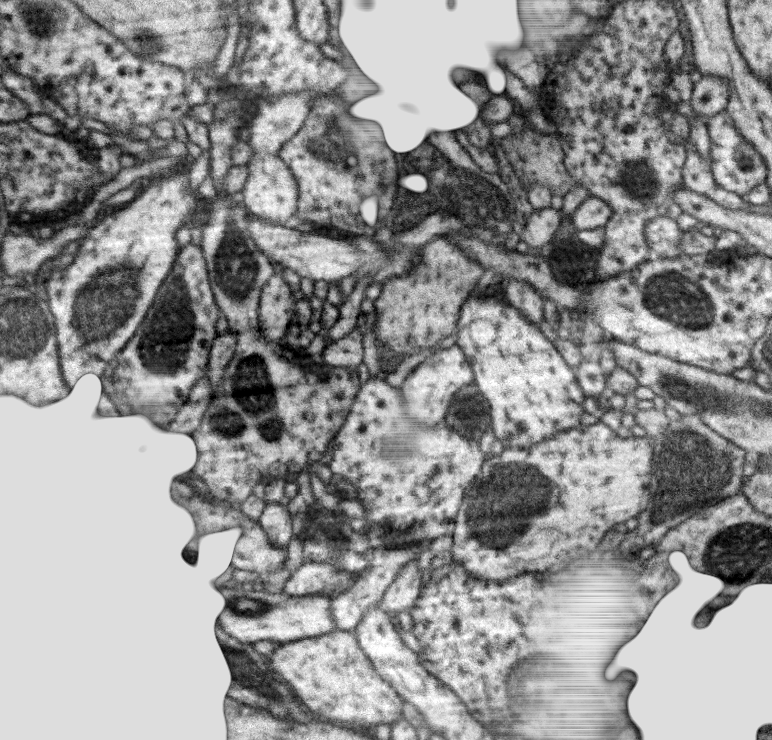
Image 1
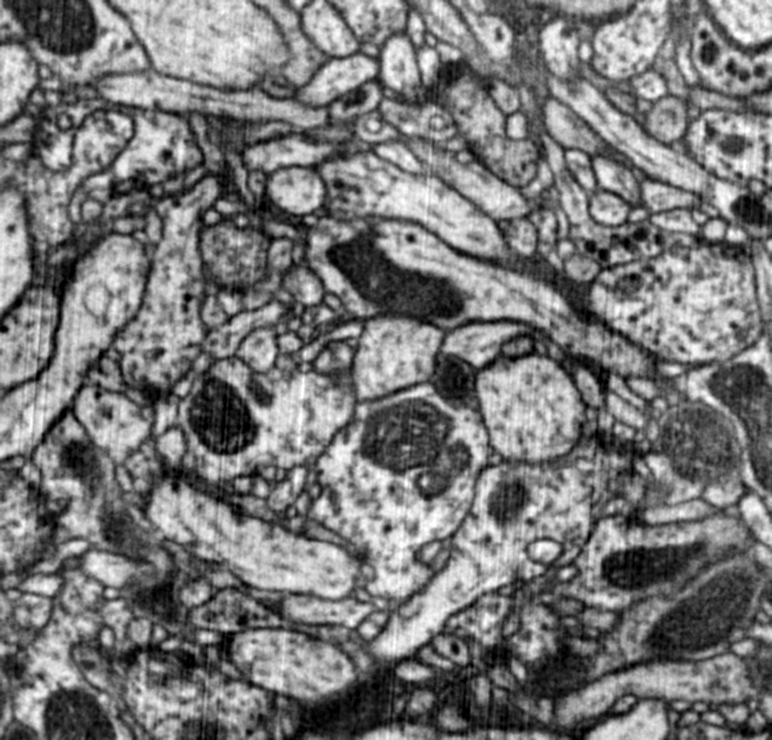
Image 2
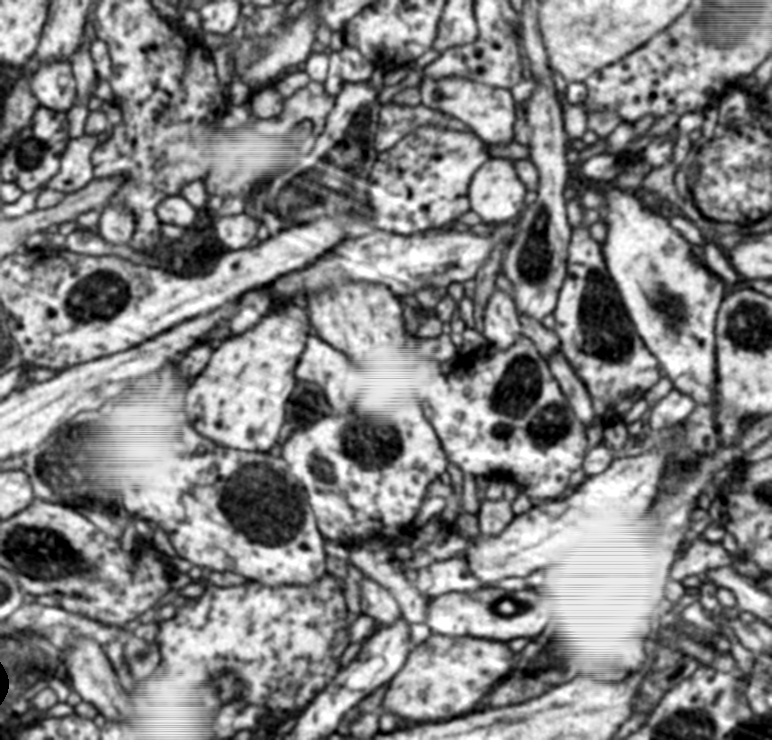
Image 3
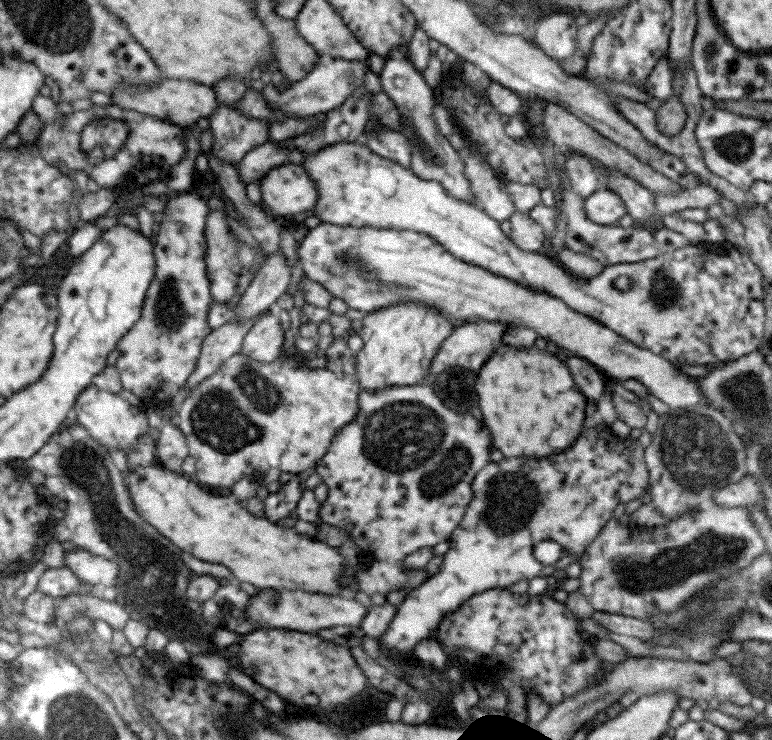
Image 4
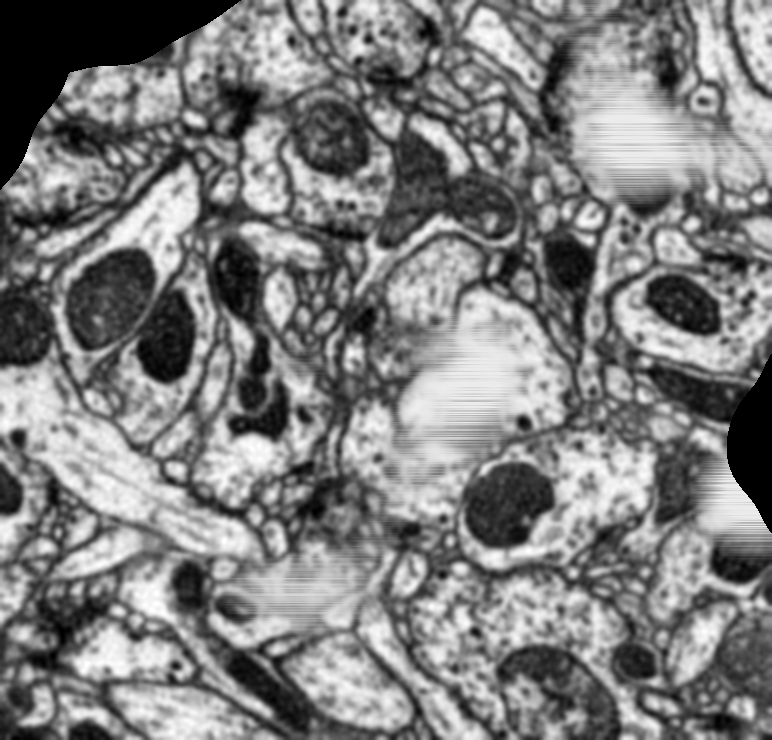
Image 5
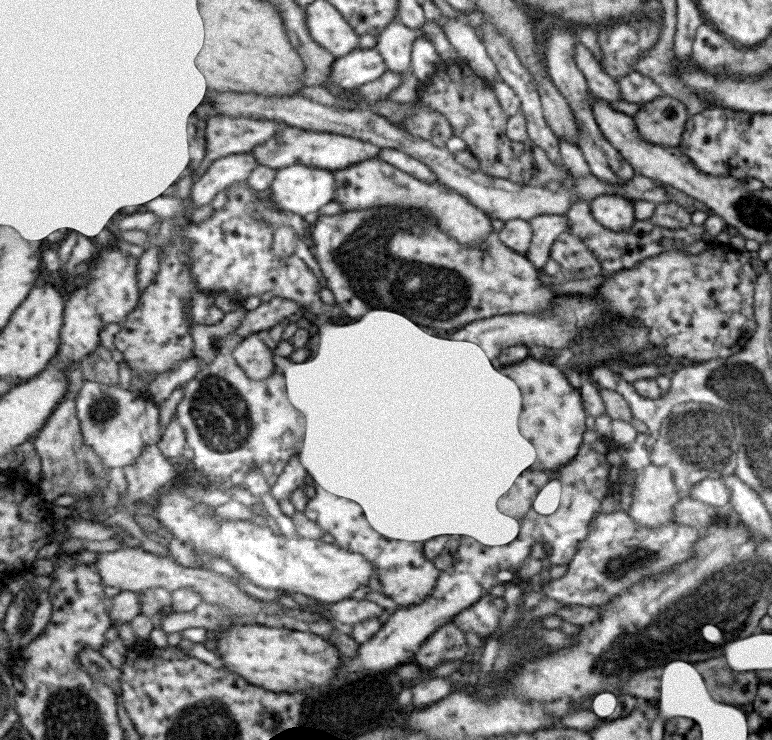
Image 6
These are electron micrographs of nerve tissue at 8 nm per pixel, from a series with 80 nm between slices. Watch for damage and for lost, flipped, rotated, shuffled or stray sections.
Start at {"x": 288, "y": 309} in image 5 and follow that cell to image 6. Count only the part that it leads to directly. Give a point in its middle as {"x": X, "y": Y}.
{"x": 255, "y": 359}

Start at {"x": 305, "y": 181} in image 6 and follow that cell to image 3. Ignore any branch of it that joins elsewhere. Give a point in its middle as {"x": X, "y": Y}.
{"x": 496, "y": 194}

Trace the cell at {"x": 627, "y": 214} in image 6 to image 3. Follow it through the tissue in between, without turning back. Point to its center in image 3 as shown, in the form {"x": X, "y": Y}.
{"x": 176, "y": 211}

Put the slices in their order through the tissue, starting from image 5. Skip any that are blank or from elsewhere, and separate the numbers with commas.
5, 1, 3, 4, 2, 6

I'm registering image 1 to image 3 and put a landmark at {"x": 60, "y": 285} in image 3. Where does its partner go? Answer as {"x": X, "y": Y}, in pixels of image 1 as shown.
{"x": 711, "y": 285}

